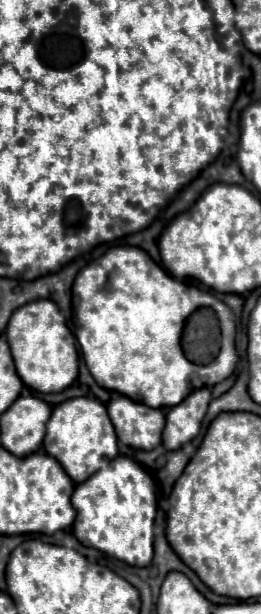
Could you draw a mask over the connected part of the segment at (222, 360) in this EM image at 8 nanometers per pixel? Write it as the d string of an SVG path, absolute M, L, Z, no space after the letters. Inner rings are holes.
M116 246L98 260L84 266L74 280L72 297L74 319L77 320L74 323L75 336L94 380L102 388L116 390L130 400L140 400L140 404L148 404L150 408L176 406L180 404L180 400L184 400L184 396L188 396L188 392L194 392L196 388L212 388L214 384L228 378L238 362L234 350L236 324L232 310L208 290L202 290L196 284L184 282L162 270L142 248ZM198 306L212 306L220 314L222 322L222 348L212 366L196 366L188 362L180 348L185 322Z

